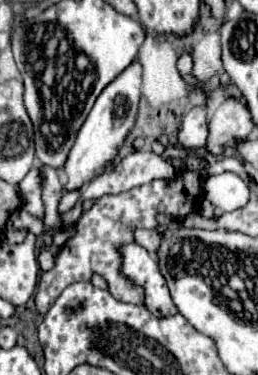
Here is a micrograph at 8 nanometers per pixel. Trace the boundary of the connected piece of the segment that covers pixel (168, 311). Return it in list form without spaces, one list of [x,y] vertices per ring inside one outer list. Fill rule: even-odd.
[[[137,243],[125,245],[121,249],[121,255],[123,255],[123,273],[145,289],[145,305],[153,311],[153,315],[155,317],[175,315],[177,307],[173,305],[167,281],[159,271],[157,259],[153,259],[151,253]]]

